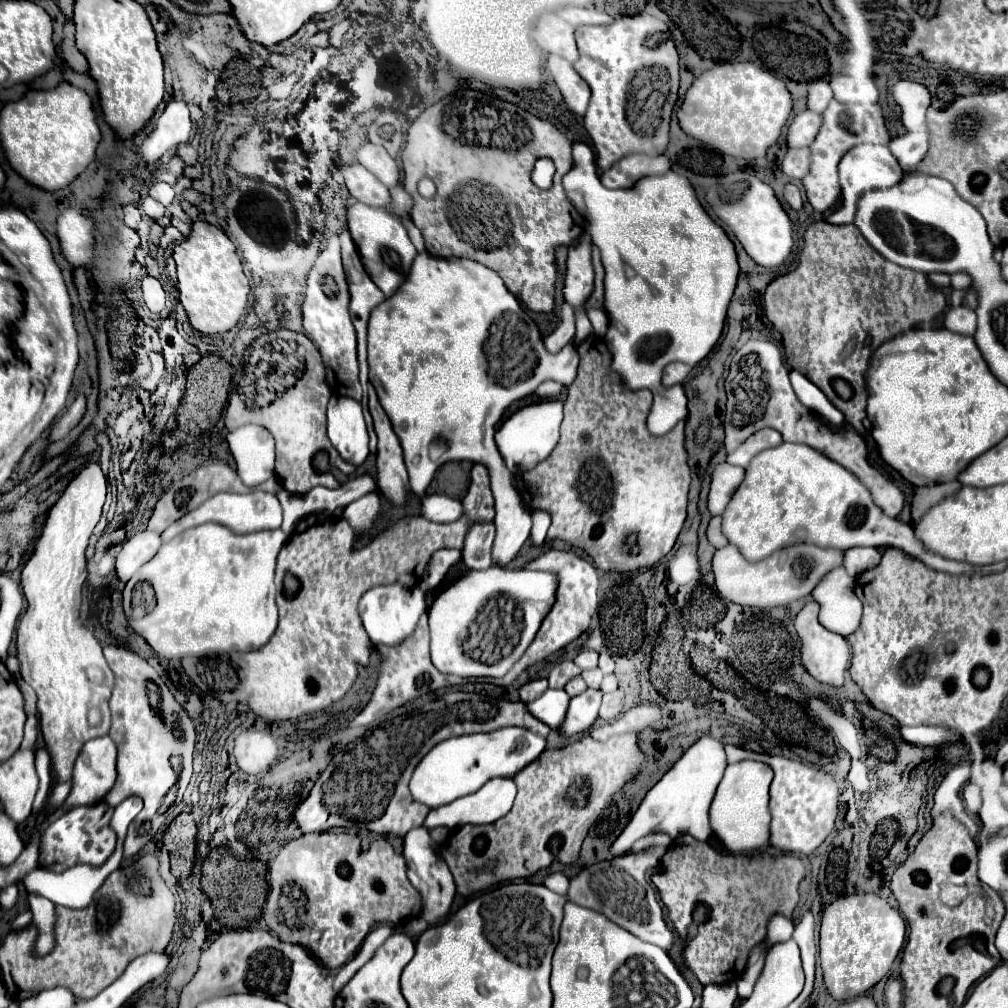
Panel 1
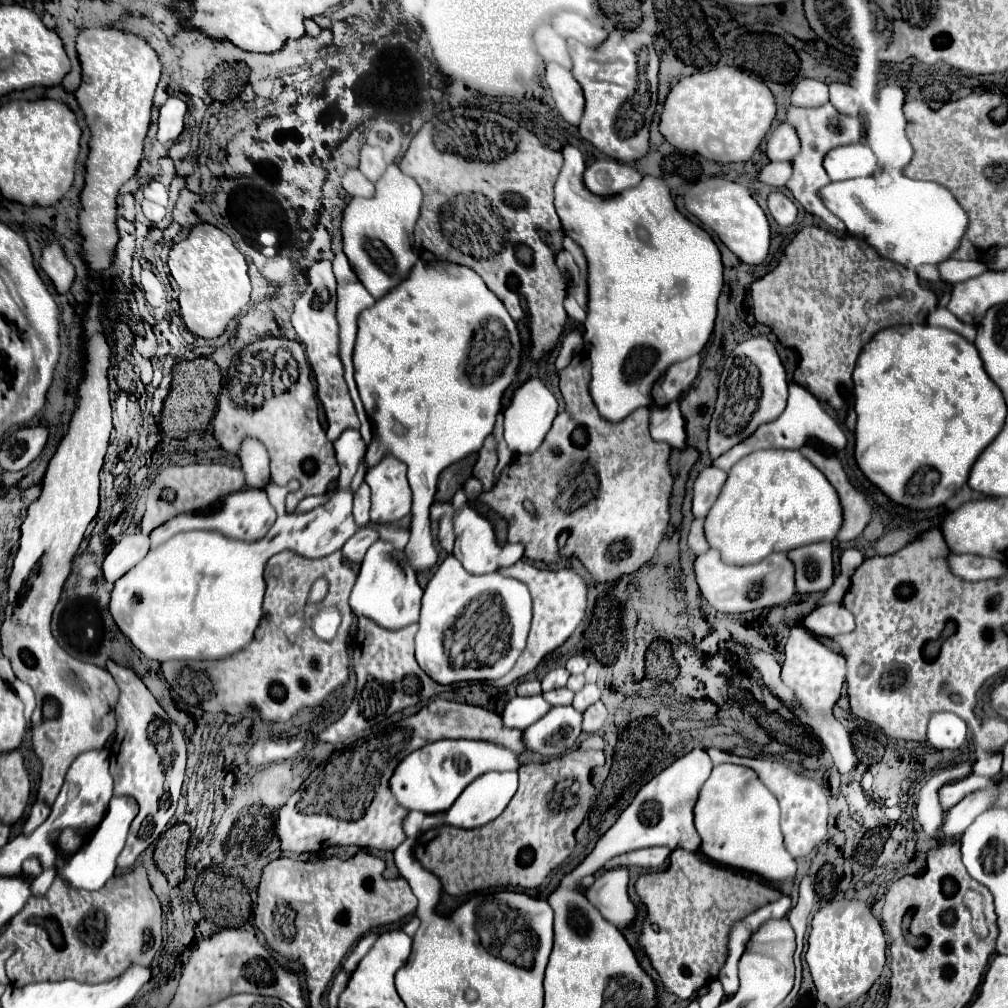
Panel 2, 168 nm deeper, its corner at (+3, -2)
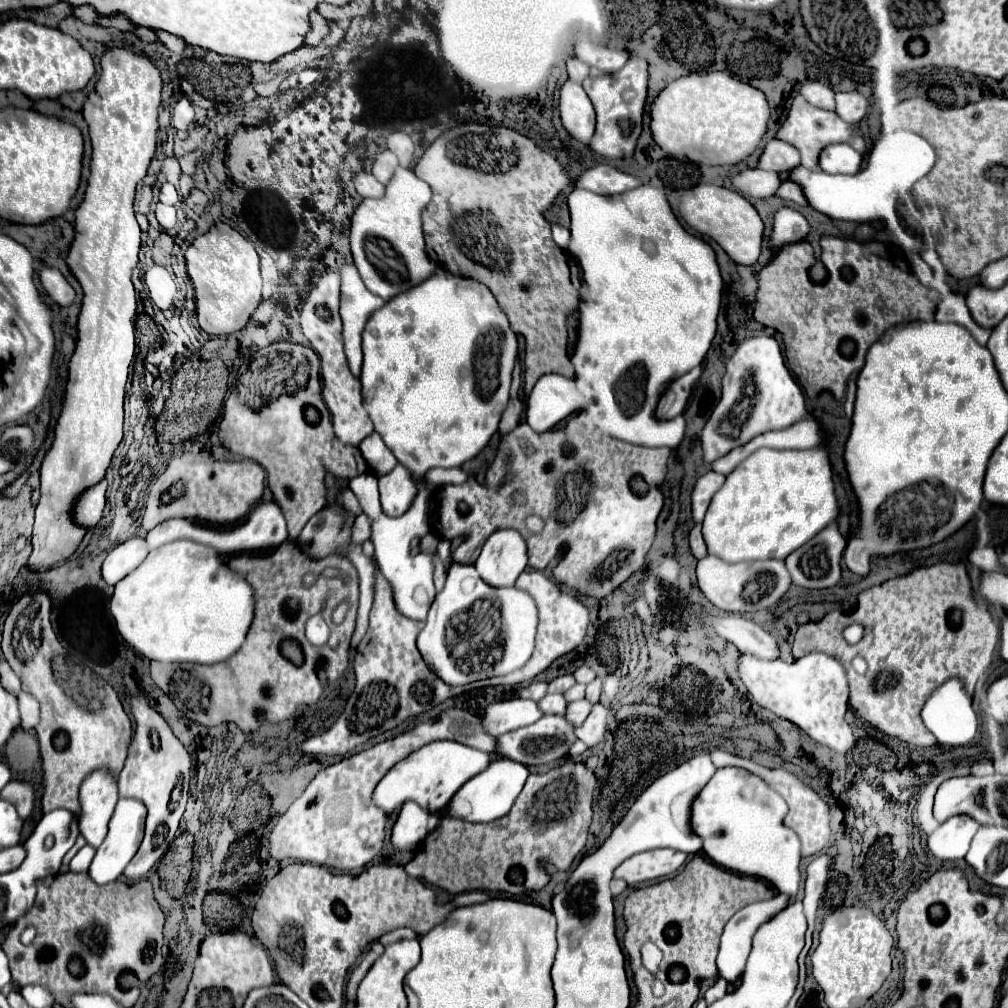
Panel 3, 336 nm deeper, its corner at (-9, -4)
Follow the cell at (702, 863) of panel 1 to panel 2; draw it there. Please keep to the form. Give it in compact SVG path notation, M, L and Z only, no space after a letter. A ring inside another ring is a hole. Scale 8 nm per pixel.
M674 849L670 853L666 871L640 875L636 891L650 909L650 923L656 923L656 931L642 933L640 943L668 991L680 999L694 997L700 987L706 987L718 975L714 965L718 965L718 957L728 955L732 925L784 895L780 889L758 881L756 877L722 869L720 865L706 861L706 857L686 849Z

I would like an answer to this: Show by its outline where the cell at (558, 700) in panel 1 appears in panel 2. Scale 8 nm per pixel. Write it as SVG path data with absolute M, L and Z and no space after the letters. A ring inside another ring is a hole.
M534 695L534 697L514 697L506 703L504 711L502 711L502 719L506 727L514 727L514 729L526 729L530 725L534 725L538 719L542 719L542 715L546 715L546 711L550 711L550 703L546 703L546 699L542 695Z

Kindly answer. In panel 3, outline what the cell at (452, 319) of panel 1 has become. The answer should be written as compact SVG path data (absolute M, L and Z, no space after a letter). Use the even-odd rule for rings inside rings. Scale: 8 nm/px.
M438 269L422 285L416 285L414 289L408 289L406 293L400 293L398 297L390 299L382 309L378 309L368 319L364 333L362 333L362 351L364 351L364 365L362 365L360 381L362 381L364 409L368 411L372 423L374 423L374 431L382 437L386 447L394 453L394 457L414 477L424 477L426 471L434 469L434 467L460 467L464 461L476 457L486 447L490 437L498 431L502 411L506 409L508 399L510 399L508 389L510 389L510 381L512 381L512 369L514 369L514 359L516 359L516 351L518 351L518 341L516 341L514 331L510 329L506 315L502 313L494 295L488 291L486 285L482 285L474 279L452 275L446 269Z

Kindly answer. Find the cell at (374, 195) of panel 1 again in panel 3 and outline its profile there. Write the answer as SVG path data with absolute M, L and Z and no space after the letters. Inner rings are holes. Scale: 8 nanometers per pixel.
M358 173L354 177L354 183L356 183L356 191L362 195L362 197L382 197L384 195L384 185L372 175L372 173Z

